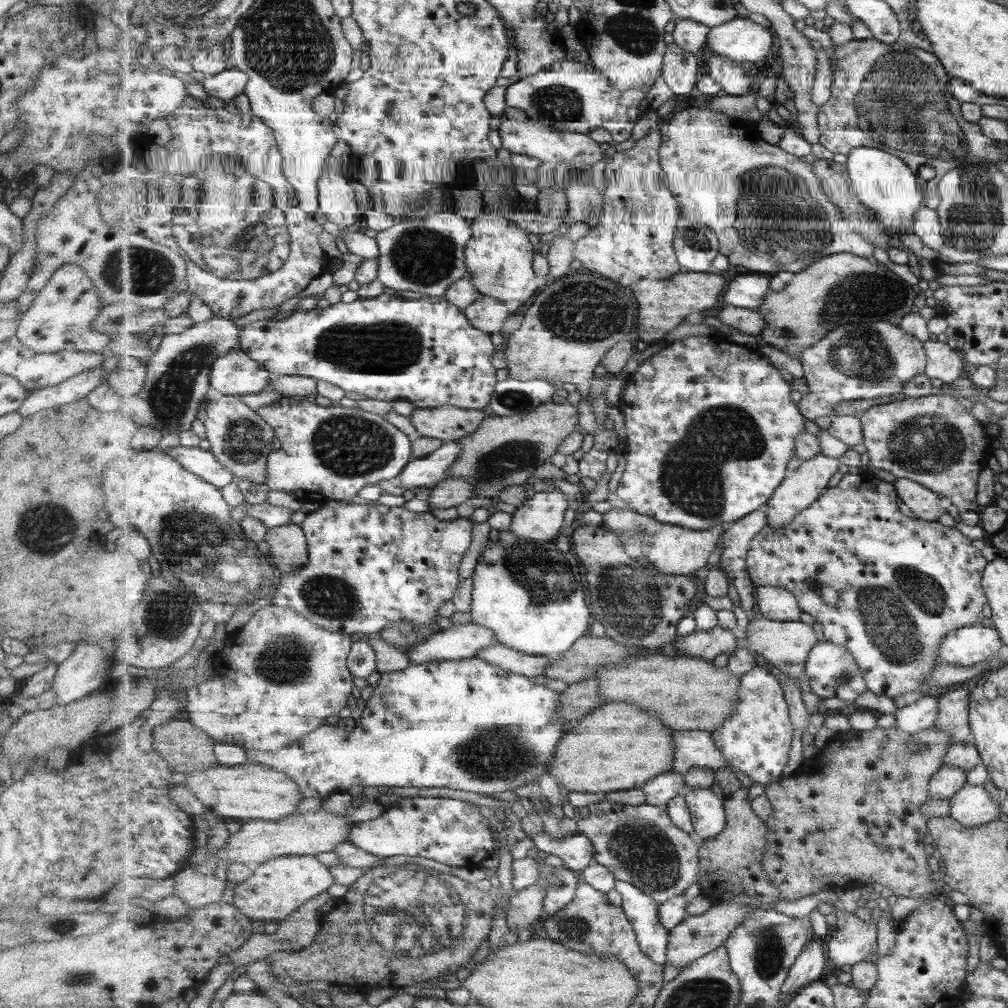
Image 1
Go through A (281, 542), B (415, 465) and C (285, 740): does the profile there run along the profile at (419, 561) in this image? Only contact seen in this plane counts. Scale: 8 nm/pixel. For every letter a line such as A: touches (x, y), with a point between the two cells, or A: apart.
A: touches (308, 552)
B: apart
C: touches (309, 620)

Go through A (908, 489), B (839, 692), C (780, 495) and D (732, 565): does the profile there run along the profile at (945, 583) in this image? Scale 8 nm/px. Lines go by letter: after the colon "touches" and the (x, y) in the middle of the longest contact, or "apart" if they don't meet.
A: touches (925, 521)
B: touches (854, 660)
C: touches (797, 513)
D: touches (747, 555)

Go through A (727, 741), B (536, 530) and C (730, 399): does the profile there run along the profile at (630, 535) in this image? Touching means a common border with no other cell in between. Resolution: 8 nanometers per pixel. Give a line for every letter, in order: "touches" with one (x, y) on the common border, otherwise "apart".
A: apart
B: apart
C: touches (676, 524)

